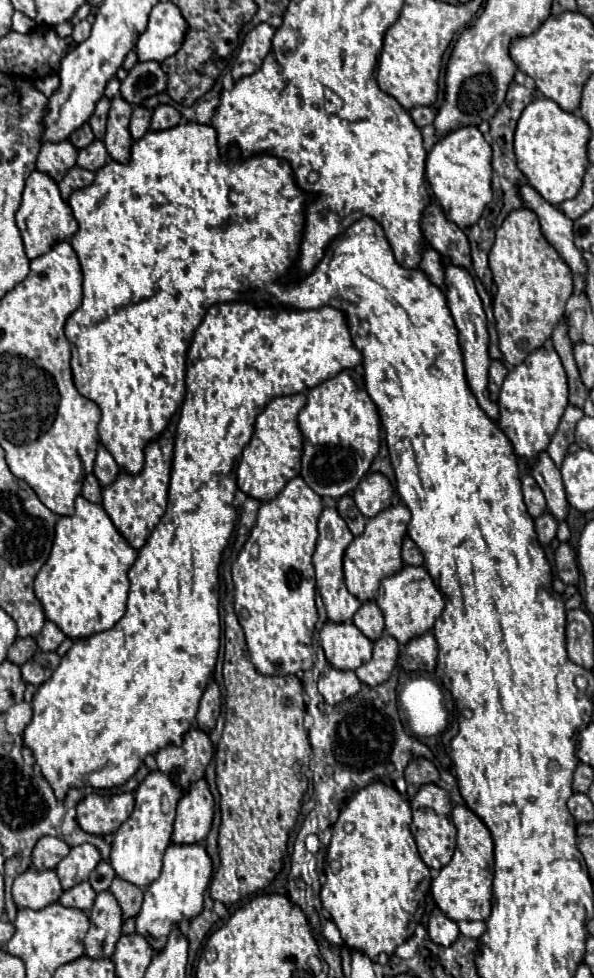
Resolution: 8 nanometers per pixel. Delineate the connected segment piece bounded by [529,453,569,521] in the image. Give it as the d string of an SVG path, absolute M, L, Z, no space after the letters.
M541 453L535 467L531 467L529 473L539 483L547 499L547 511L553 511L553 515L557 515L557 521L565 521L569 515L569 503L565 497L563 481L561 481L561 471L555 467L549 455Z

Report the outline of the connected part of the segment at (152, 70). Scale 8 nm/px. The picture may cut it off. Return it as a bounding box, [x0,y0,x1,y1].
[121,61,167,105]

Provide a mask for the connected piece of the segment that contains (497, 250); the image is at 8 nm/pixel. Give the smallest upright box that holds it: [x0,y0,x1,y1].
[489,207,573,367]

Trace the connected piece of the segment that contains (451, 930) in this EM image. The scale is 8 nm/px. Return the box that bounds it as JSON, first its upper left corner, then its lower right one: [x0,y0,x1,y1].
[427,909,459,947]

